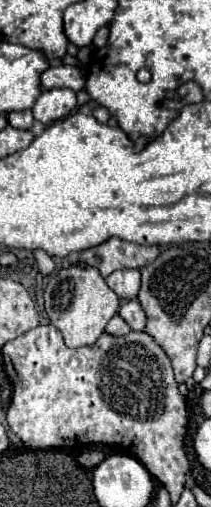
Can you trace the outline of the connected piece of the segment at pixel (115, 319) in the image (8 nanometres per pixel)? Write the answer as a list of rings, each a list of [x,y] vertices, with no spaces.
[[[116,314],[110,318],[110,322],[106,324],[106,332],[108,334],[114,334],[114,336],[122,336],[122,334],[128,334],[130,332],[130,326]]]

